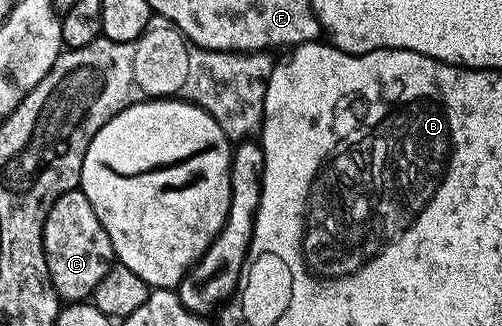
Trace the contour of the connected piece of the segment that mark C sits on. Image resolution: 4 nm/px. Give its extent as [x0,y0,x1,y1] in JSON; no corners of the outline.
[43,189,116,303]

